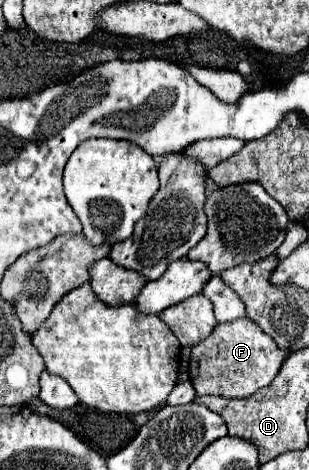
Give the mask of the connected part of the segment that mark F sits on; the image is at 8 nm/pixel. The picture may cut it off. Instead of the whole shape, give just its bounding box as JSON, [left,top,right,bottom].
[189,318,287,398]

